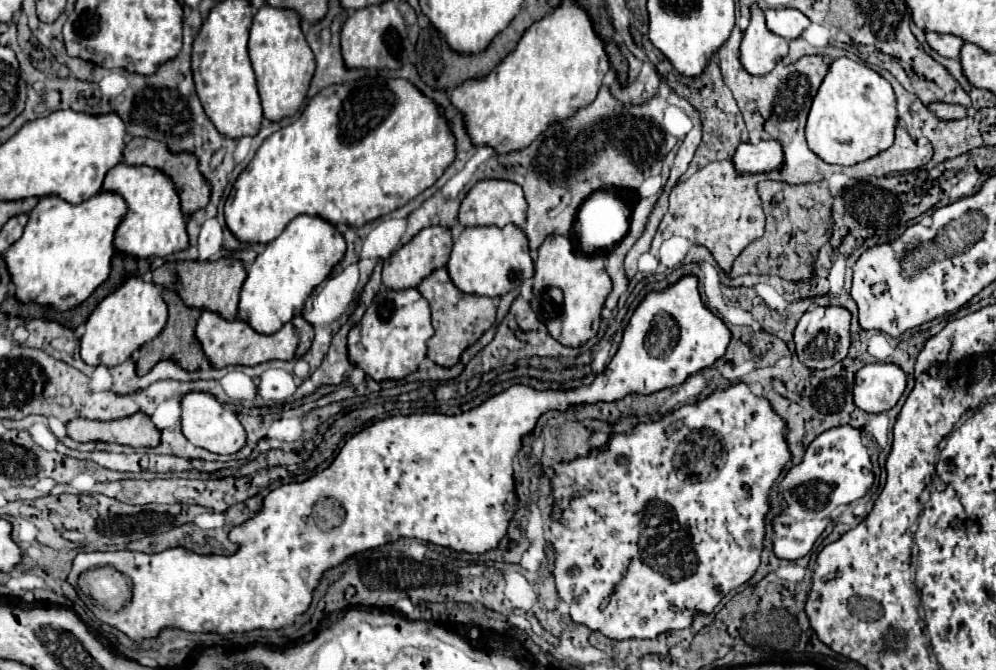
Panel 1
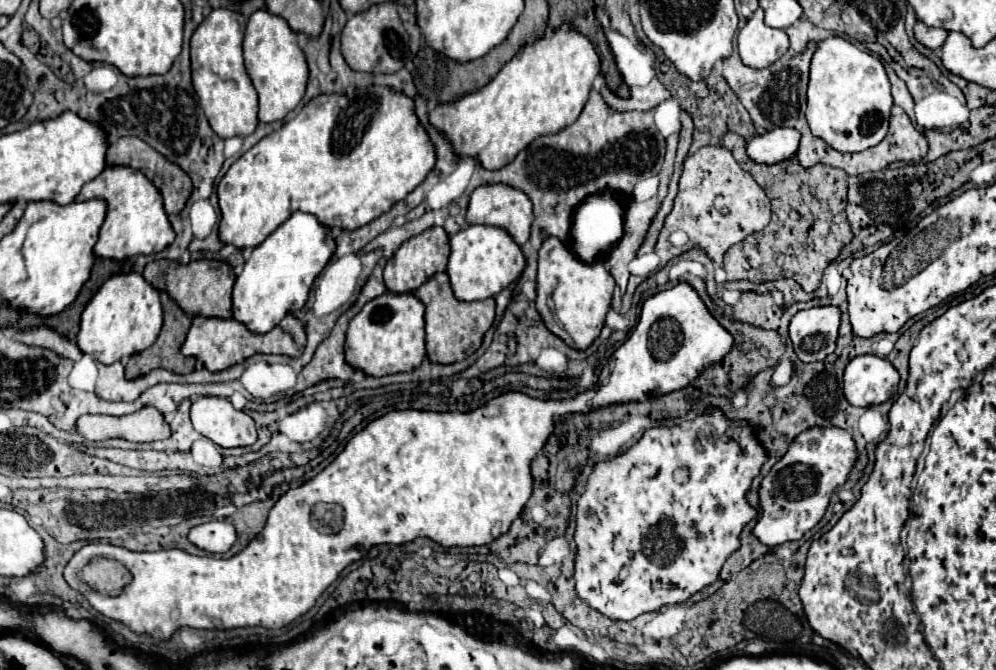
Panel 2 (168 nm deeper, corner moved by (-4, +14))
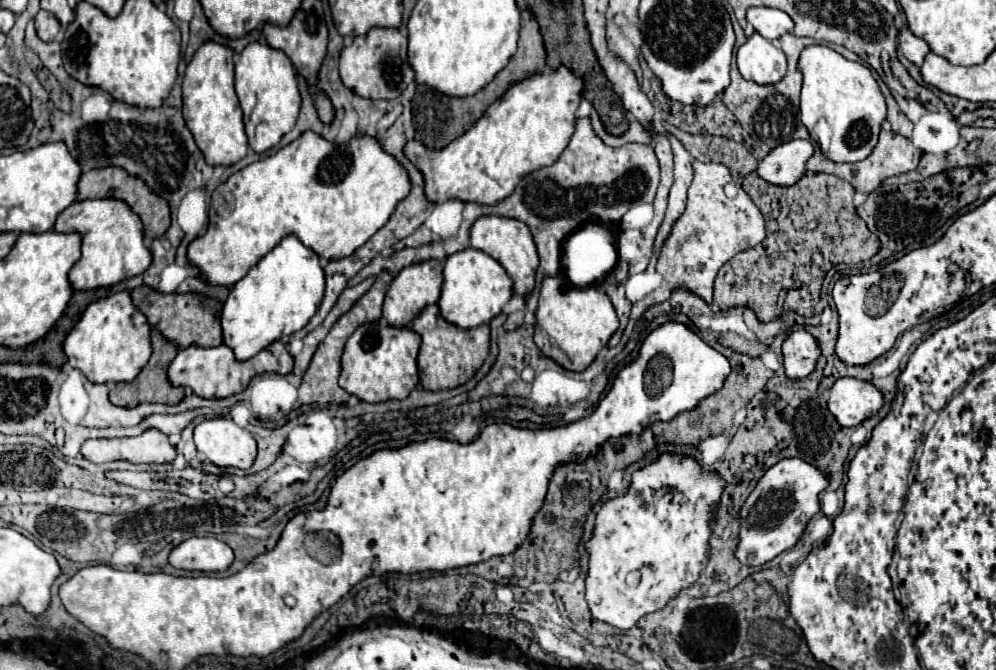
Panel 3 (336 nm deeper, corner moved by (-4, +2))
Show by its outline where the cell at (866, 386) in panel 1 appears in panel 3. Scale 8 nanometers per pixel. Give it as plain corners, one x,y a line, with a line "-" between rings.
840,378
830,388
828,410
842,426
858,426
866,418
880,412
884,406
884,394
866,380

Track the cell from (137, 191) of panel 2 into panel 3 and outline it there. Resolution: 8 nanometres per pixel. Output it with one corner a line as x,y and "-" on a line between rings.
76,200
56,220
56,232
80,232
82,256
70,270
74,290
108,288
126,278
146,272
152,264
152,250
144,244
142,220
122,200

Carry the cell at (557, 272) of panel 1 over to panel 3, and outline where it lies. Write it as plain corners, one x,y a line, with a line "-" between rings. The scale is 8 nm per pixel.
562,274
544,276
540,302
536,310
536,334
534,340
540,352
556,360
562,368
582,372
596,358
600,348
610,340
618,328
614,306
606,292
598,286
574,288

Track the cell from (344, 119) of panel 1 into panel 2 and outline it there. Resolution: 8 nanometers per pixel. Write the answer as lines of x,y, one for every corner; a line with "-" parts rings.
368,86
356,90
352,100
346,94
320,94
296,118
244,152
222,176
216,186
222,212
218,238
222,244
232,244
240,250
256,248
294,212
314,214
326,228
356,230
406,198
426,178
426,172
434,168
434,160
434,146
414,114
412,100
402,92
386,86

